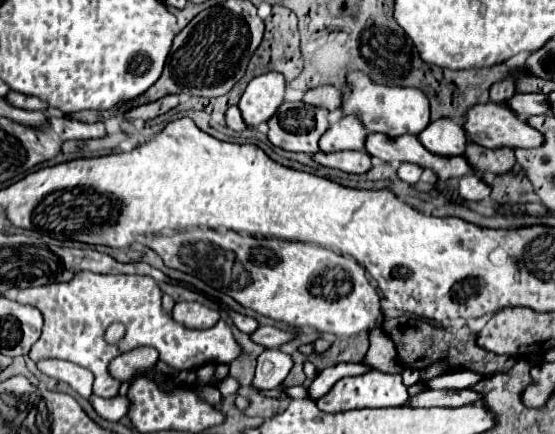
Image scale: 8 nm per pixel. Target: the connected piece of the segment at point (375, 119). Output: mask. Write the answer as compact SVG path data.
M363 71L347 73L349 95L343 95L341 115L357 115L369 133L385 133L389 137L399 137L405 133L419 135L429 125L429 101L421 89L413 87L389 87L377 85Z

